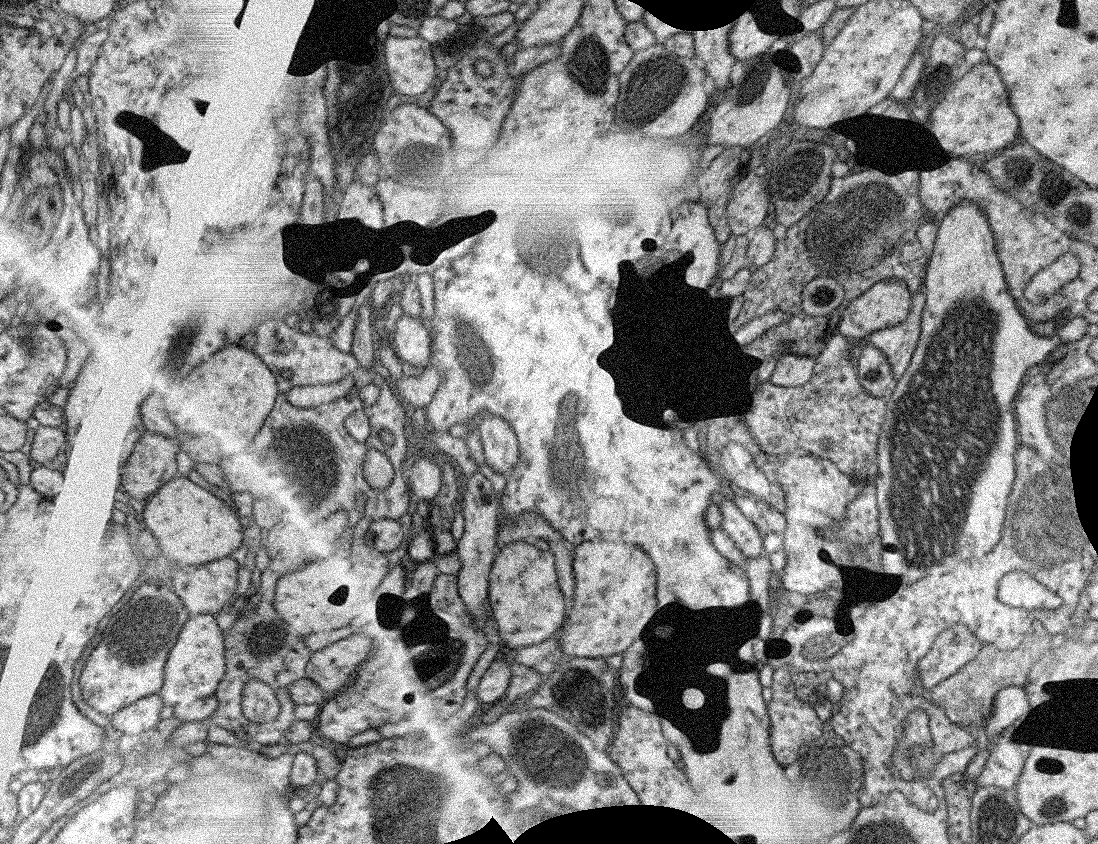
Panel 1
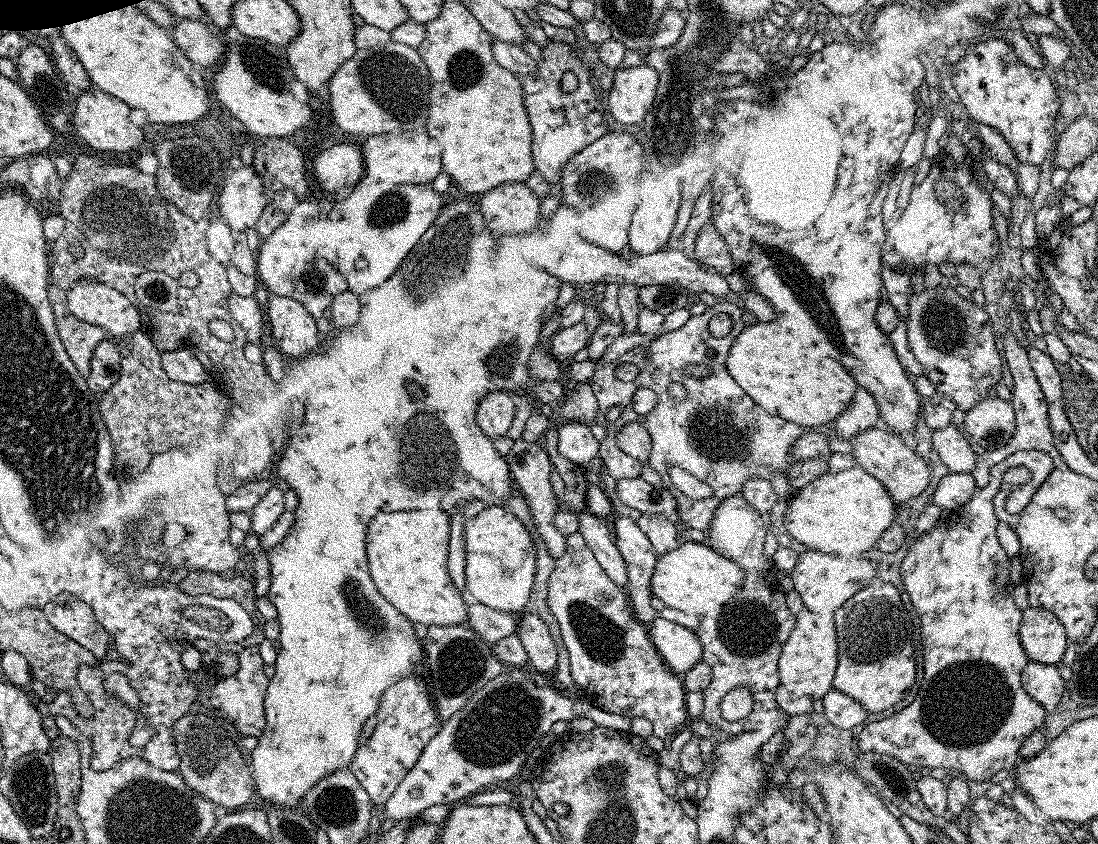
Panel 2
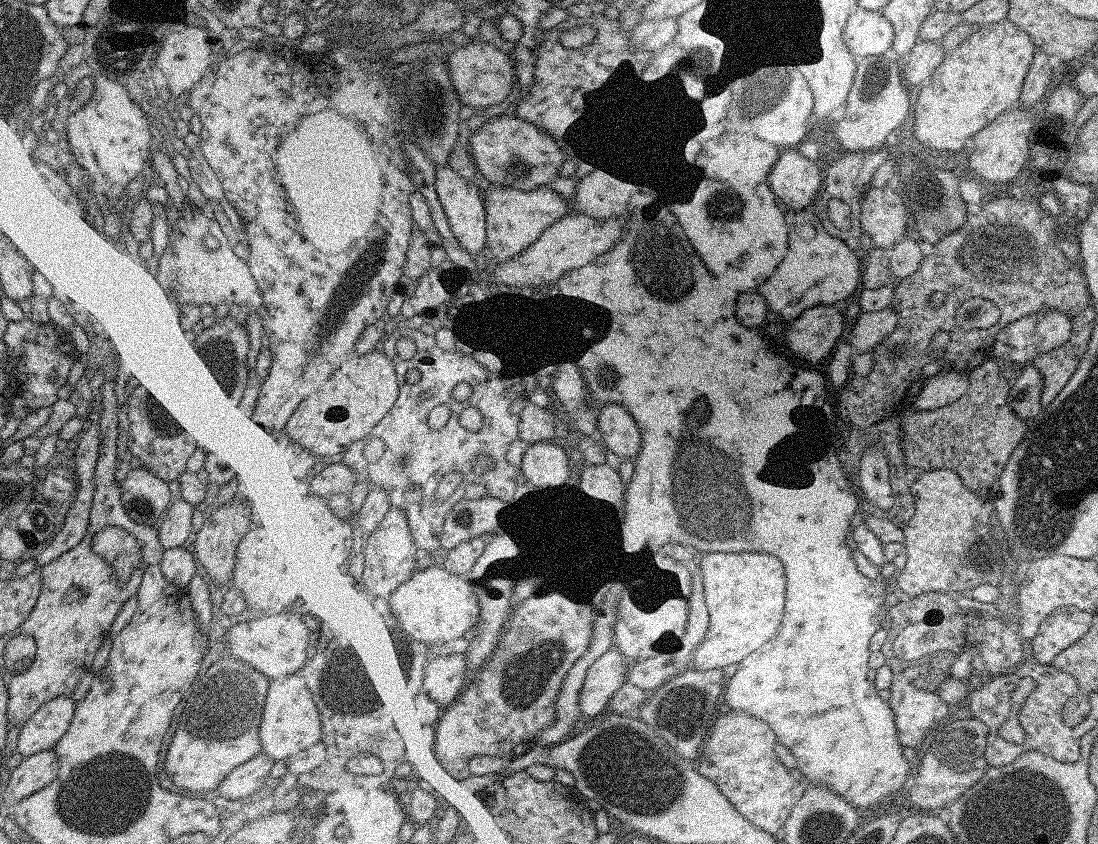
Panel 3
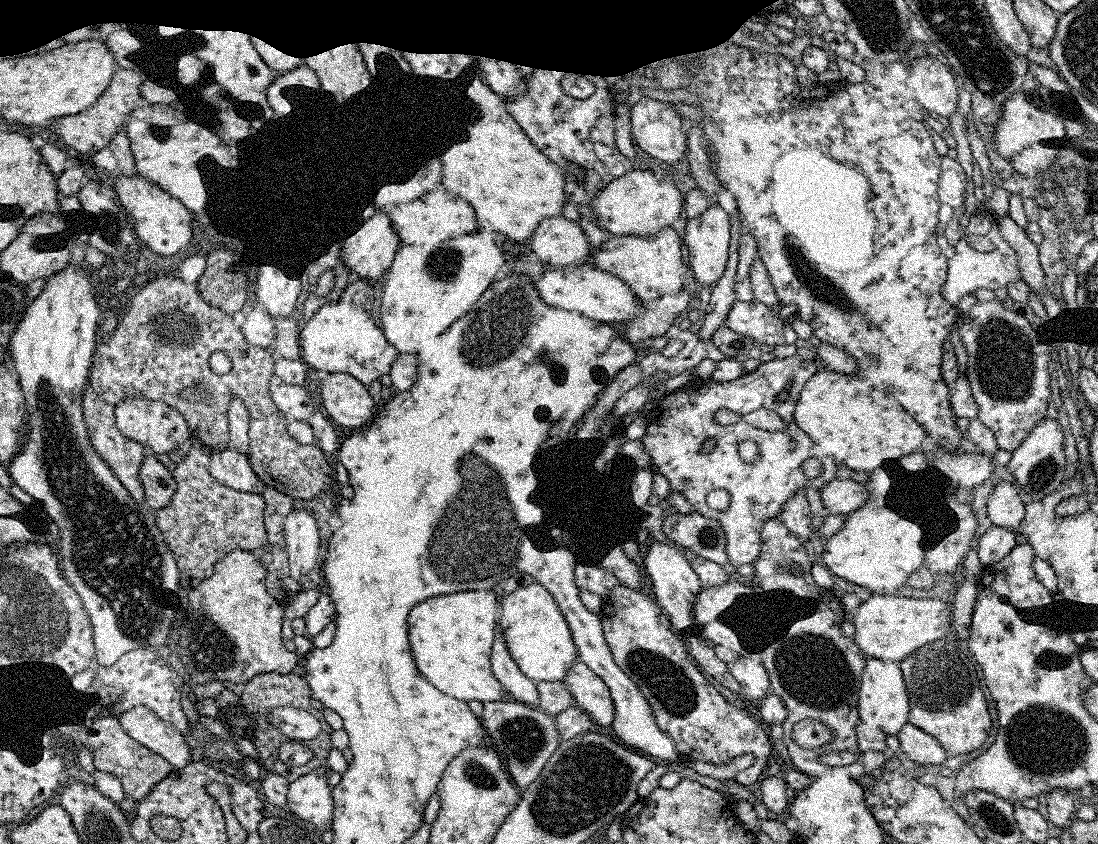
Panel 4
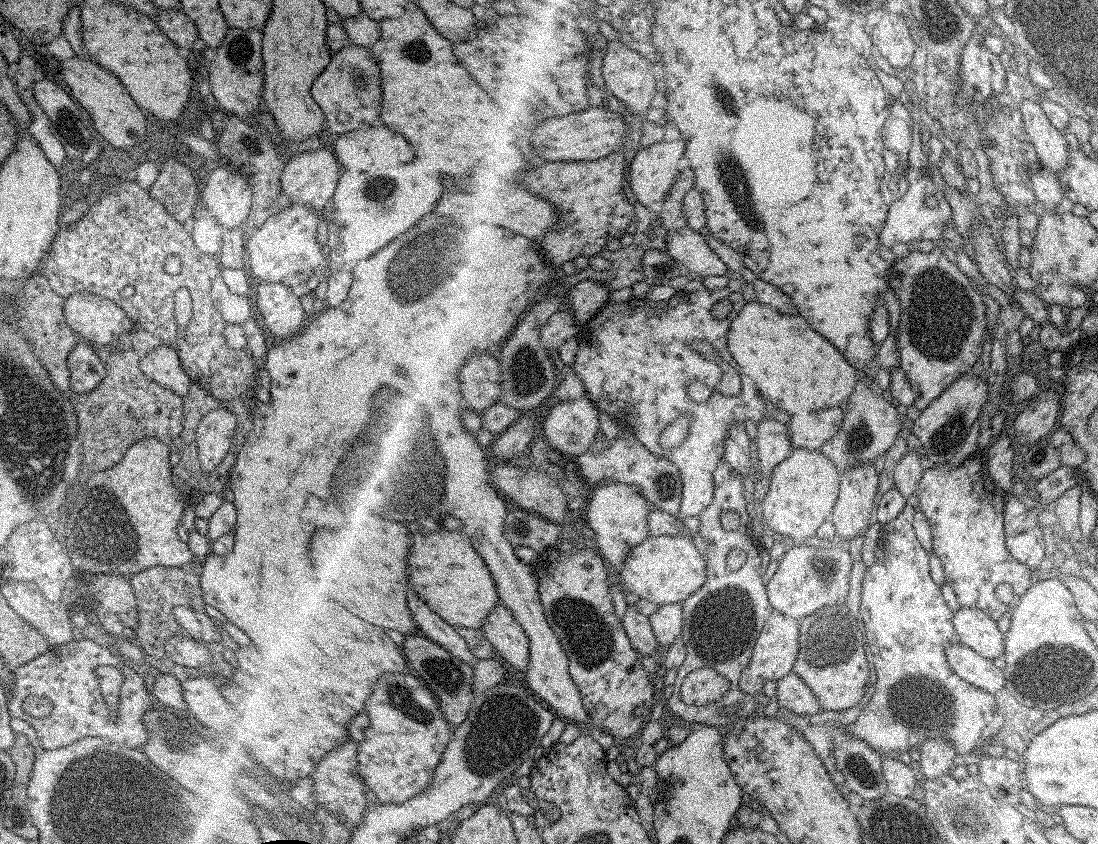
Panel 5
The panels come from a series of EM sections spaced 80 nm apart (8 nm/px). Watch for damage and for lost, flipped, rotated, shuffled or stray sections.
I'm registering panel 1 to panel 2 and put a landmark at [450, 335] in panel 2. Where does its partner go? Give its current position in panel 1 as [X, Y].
[532, 333]

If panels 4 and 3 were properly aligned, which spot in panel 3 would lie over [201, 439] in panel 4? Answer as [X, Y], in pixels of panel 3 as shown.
[983, 355]

